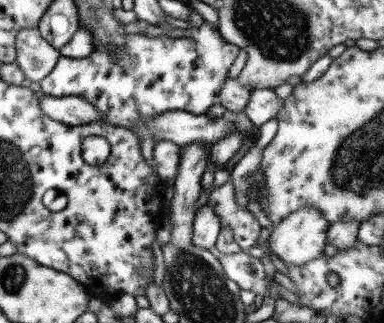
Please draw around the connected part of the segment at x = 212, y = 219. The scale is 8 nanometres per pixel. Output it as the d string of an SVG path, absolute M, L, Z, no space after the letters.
M206 204L196 210L193 228L194 238L192 241L194 241L194 245L212 251L223 227L213 206Z

